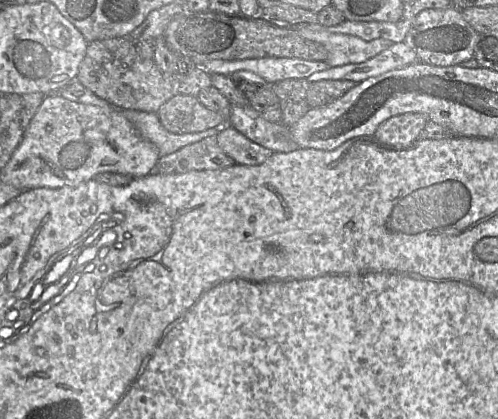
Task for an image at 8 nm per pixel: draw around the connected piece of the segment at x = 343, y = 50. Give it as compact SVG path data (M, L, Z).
M285 21L269 22L275 23L280 28L298 30L303 37L322 44L328 51L328 58L325 62L329 67L365 62L393 44L393 42L383 38L364 41L353 35L336 34L305 28L308 24L291 25Z

